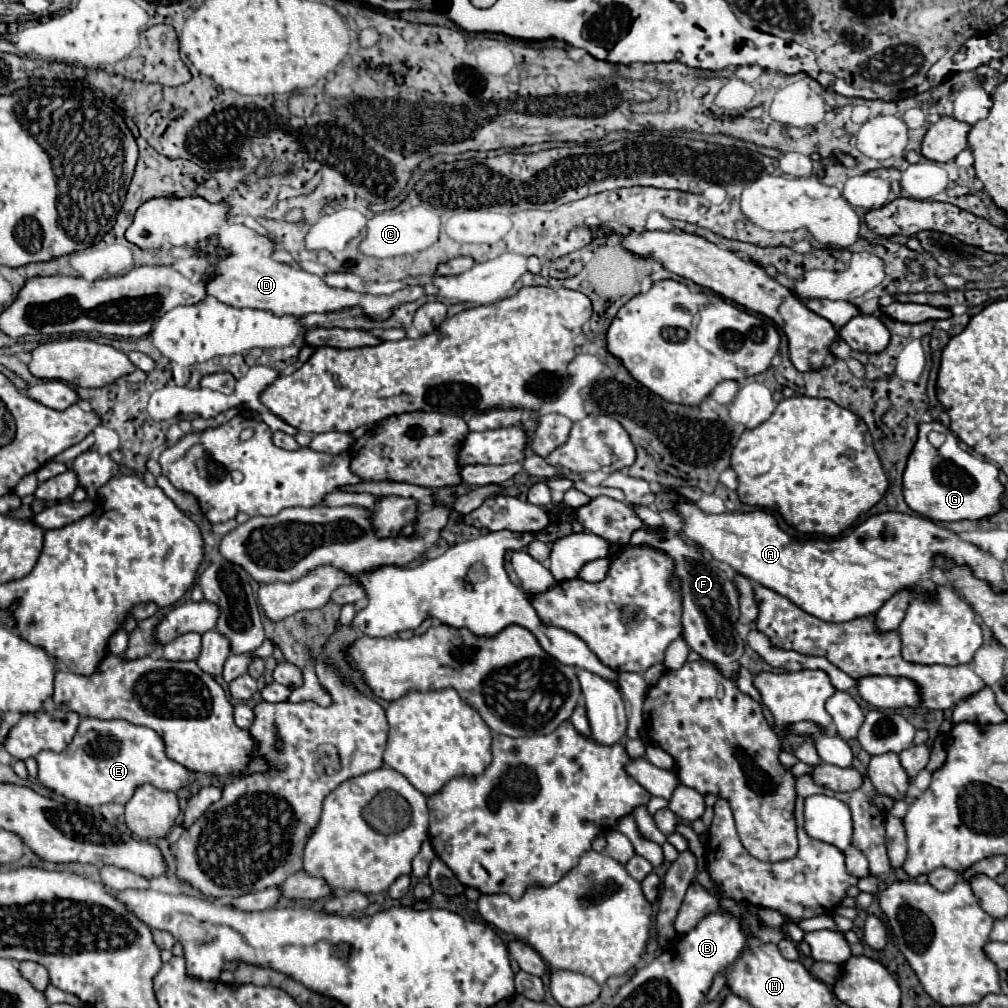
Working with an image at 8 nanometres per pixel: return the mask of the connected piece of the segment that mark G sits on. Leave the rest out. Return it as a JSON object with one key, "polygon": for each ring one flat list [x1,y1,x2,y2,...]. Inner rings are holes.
{"polygon":[[930,422,918,426,918,442,904,470,904,498,914,512,936,522,952,522,966,518,980,520,1000,510,1002,490,1004,488,998,482,996,464,980,460,972,456,968,450,964,450,960,440,944,424],[932,430,942,432,946,438,940,448,934,448,928,442,928,434]]}

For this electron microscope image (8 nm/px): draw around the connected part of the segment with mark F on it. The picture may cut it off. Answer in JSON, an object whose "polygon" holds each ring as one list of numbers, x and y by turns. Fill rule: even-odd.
{"polygon":[[638,528,632,538,632,546,650,546,674,560,674,578,680,582,680,596,682,596,682,638,688,646,698,652,704,660,716,664,724,676,736,678,738,676,738,660,744,654,744,642,734,630,738,620,738,590,734,582,728,578,724,570,720,570,716,560,708,560,696,544,686,544,680,538,680,532,668,528]]}

